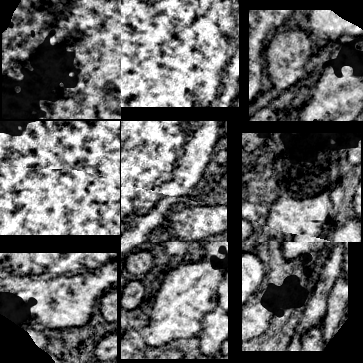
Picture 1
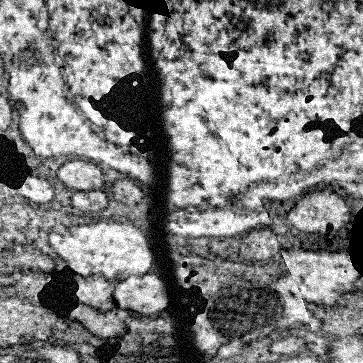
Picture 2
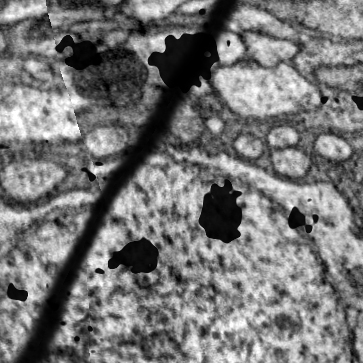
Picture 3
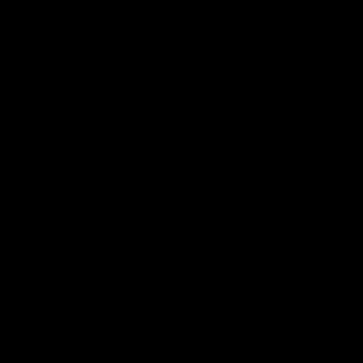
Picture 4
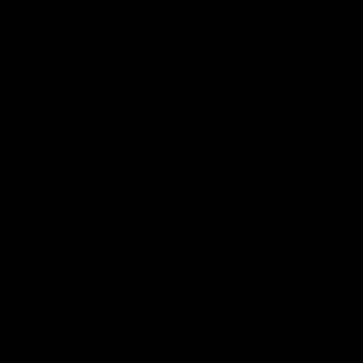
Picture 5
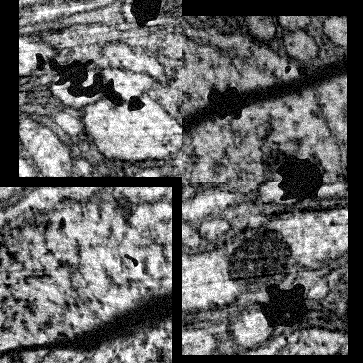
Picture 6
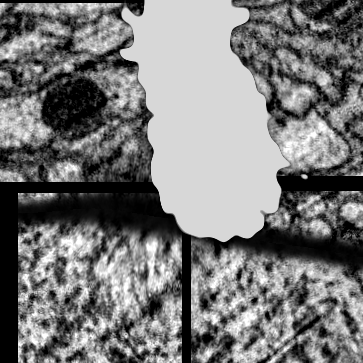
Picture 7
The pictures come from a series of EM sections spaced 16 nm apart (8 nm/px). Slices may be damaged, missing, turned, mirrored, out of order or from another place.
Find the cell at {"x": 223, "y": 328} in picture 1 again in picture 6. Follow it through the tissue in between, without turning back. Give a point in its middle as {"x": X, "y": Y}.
{"x": 128, "y": 86}

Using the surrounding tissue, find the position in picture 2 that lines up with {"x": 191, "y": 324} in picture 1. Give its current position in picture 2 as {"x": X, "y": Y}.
{"x": 86, "y": 267}

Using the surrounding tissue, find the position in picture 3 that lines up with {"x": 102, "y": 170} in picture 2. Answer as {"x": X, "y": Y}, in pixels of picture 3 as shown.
{"x": 272, "y": 167}

